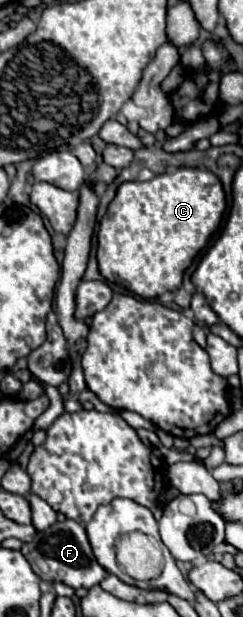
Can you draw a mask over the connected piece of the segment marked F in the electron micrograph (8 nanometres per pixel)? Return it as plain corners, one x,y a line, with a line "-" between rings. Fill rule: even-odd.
66,519
64,523
54,523
50,529
36,533
32,543
24,543
22,545
22,555
28,559
28,563
32,565
34,573
38,573
44,581
62,581
72,589
90,589
107,576
107,572
100,563
94,559
94,553
90,549
90,541
86,537
86,531
80,523
-
46,563
46,571
42,571
40,565

